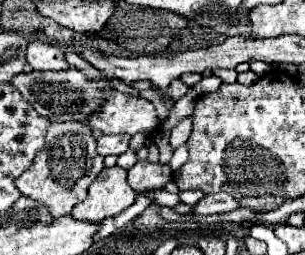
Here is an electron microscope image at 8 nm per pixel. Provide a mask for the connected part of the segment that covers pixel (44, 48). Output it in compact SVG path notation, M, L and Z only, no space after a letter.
M32 40L26 48L28 64L34 70L66 70L68 64L64 60L64 52L44 40Z

